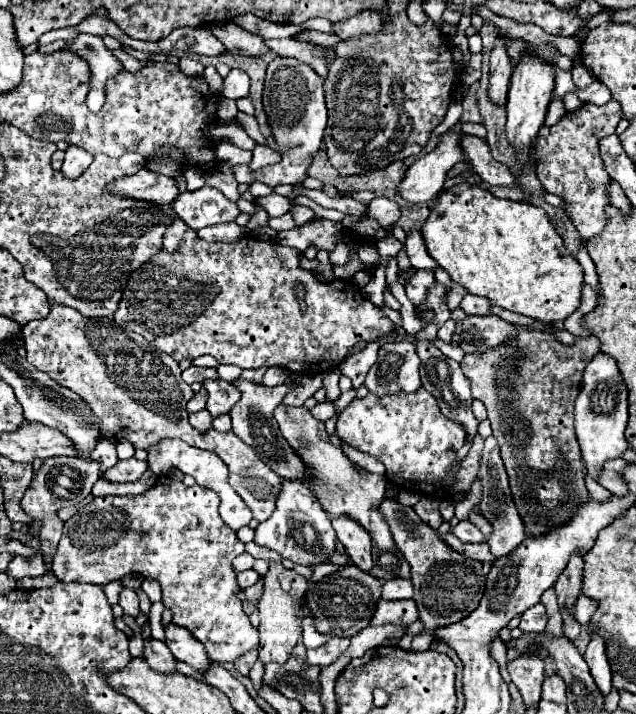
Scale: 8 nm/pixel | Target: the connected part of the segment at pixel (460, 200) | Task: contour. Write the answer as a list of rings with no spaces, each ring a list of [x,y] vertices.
[[[462,181],[438,195],[430,217],[422,225],[422,237],[428,255],[448,271],[454,283],[462,285],[468,293],[488,297],[492,305],[528,315],[542,323],[562,323],[578,307],[584,271],[580,263],[568,255],[546,211],[528,201],[498,199],[482,187]]]

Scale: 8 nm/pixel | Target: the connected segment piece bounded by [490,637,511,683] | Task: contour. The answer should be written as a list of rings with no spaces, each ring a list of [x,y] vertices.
[[[496,637],[490,644],[490,653],[498,662],[500,674],[506,683],[511,682],[511,677],[507,671],[506,647],[500,637]]]

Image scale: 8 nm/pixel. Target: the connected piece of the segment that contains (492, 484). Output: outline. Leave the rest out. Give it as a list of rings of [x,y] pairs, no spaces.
[[[488,437],[488,439],[486,439],[484,451],[482,451],[482,459],[480,459],[478,477],[482,479],[482,489],[484,489],[484,491],[482,491],[480,509],[482,509],[482,513],[488,517],[488,521],[490,521],[492,527],[494,527],[494,533],[492,533],[492,537],[488,539],[490,551],[492,551],[496,557],[508,555],[510,551],[514,551],[514,549],[526,539],[526,533],[524,533],[522,519],[518,517],[516,505],[514,505],[514,501],[512,501],[512,493],[510,493],[510,487],[508,487],[508,475],[506,475],[506,471],[504,471],[504,463],[502,463],[502,459],[500,459],[500,449],[498,449],[498,443],[496,443],[494,437]]]

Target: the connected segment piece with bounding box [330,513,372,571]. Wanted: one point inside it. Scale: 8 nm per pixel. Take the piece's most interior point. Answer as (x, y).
(358, 543)

